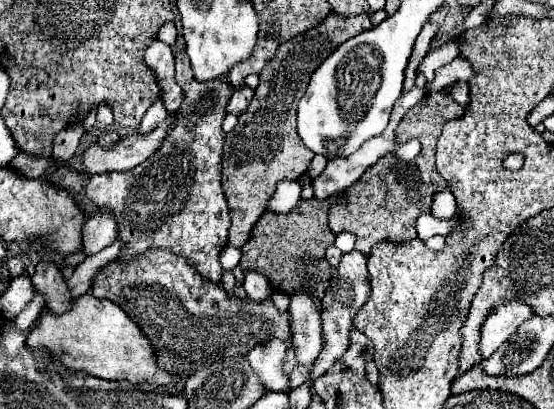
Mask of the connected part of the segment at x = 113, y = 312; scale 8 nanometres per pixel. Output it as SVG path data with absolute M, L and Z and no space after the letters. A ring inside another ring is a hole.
M84 293L78 297L70 311L62 317L54 317L52 313L44 311L40 315L40 325L28 335L26 341L30 347L44 345L52 351L52 355L60 357L62 365L68 369L86 371L98 379L106 381L130 381L132 385L148 385L148 387L172 387L186 381L190 373L178 373L174 369L162 369L156 363L154 347L150 345L148 337L142 333L138 325L110 299L96 299L92 293Z

